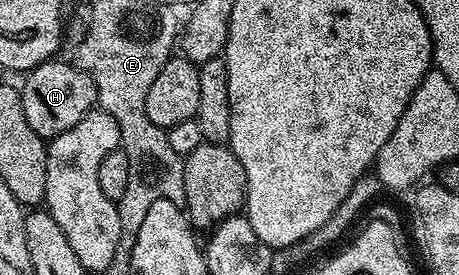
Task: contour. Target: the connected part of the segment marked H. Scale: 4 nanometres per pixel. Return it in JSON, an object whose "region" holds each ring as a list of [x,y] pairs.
{"region":[[[55,57],[46,63],[33,67],[20,83],[24,117],[28,117],[28,125],[36,129],[40,138],[47,141],[54,139],[67,129],[72,129],[80,117],[95,110],[98,94],[96,85],[88,73],[84,73],[73,62],[61,63],[61,58]]]}

